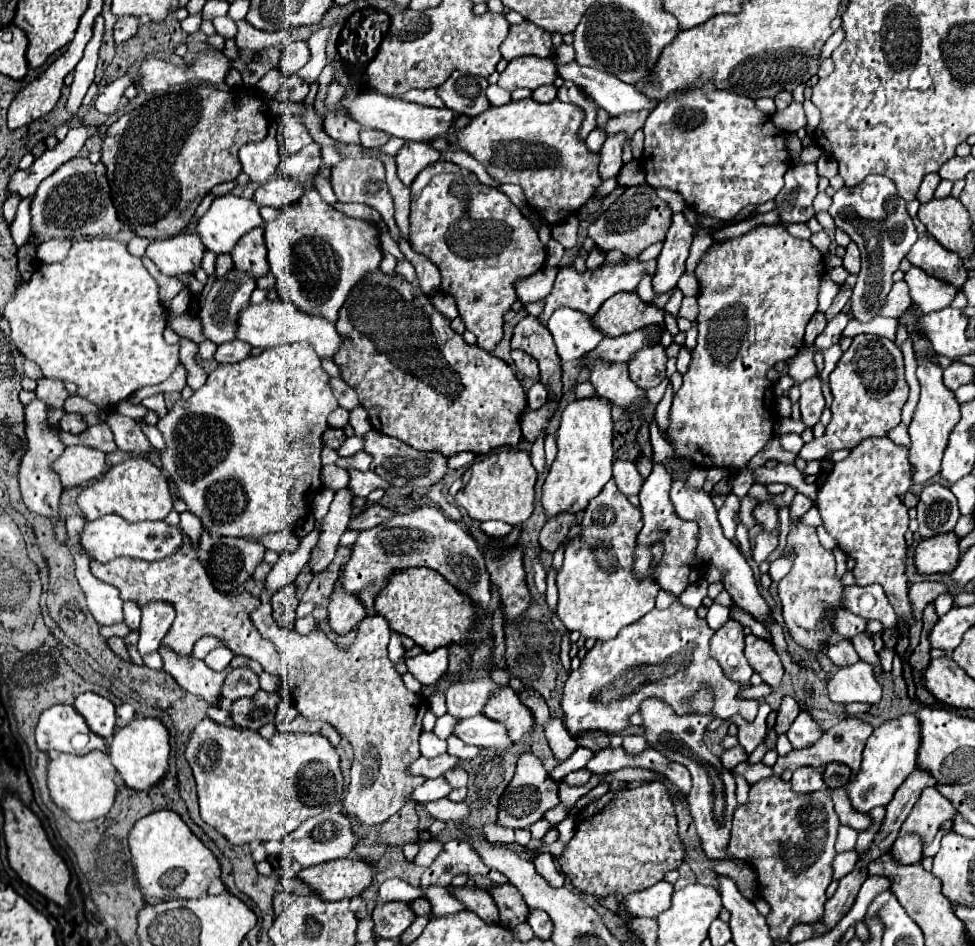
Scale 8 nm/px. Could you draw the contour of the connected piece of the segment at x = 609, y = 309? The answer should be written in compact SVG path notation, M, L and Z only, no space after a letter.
M620 292L612 296L612 300L604 302L600 312L592 320L596 322L596 328L600 328L606 336L612 338L648 328L652 324L658 326L656 342L664 332L664 310L644 304L638 298L638 294L626 294L626 292Z

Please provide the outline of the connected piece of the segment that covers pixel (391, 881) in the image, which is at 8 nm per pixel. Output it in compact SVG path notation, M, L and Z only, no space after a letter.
M388 878L380 890L378 890L378 898L382 902L392 902L392 900L402 900L402 902L410 902L410 900L416 900L423 898L424 894L420 888L414 888L410 886L408 882L400 880L400 878Z

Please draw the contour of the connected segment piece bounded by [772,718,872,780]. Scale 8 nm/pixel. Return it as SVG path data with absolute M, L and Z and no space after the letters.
M844 718L840 720L834 728L826 730L822 734L822 738L804 748L804 750L792 750L790 754L786 754L784 758L778 758L776 764L772 766L772 776L780 776L784 770L796 770L796 768L802 768L802 766L818 766L818 764L828 764L828 762L844 762L850 766L852 770L852 780L860 768L860 760L862 760L862 750L864 750L864 744L868 740L868 736L872 734L872 726L856 720L856 718Z

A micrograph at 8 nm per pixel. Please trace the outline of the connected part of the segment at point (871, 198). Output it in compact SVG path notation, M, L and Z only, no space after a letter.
M868 176L868 180L854 188L844 186L834 194L828 212L834 218L836 228L846 232L850 240L856 242L856 246L860 248L862 270L850 296L850 310L854 320L870 322L886 304L888 292L894 284L892 274L898 270L900 260L910 252L912 244L918 240L916 228L906 212L904 198L896 192L892 180L884 176Z

